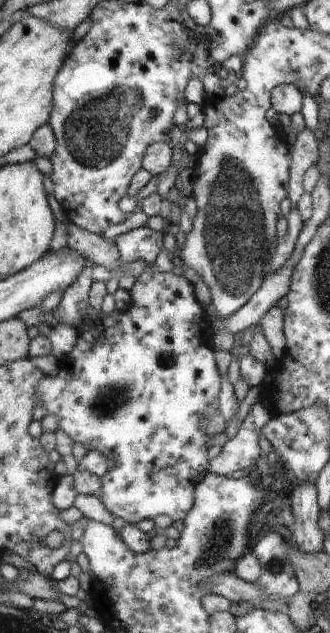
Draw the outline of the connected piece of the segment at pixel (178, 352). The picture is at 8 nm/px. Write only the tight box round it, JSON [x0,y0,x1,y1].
[37,225,227,524]

